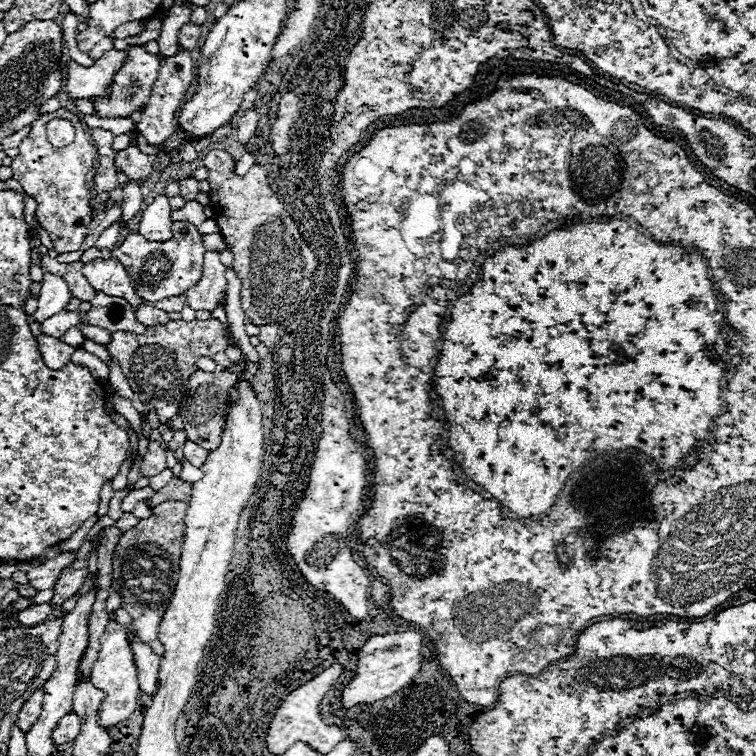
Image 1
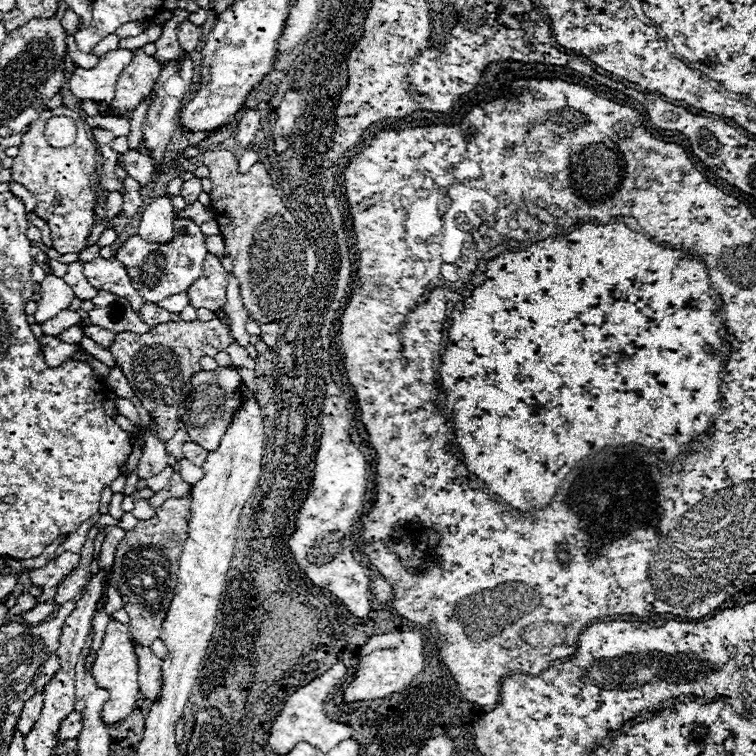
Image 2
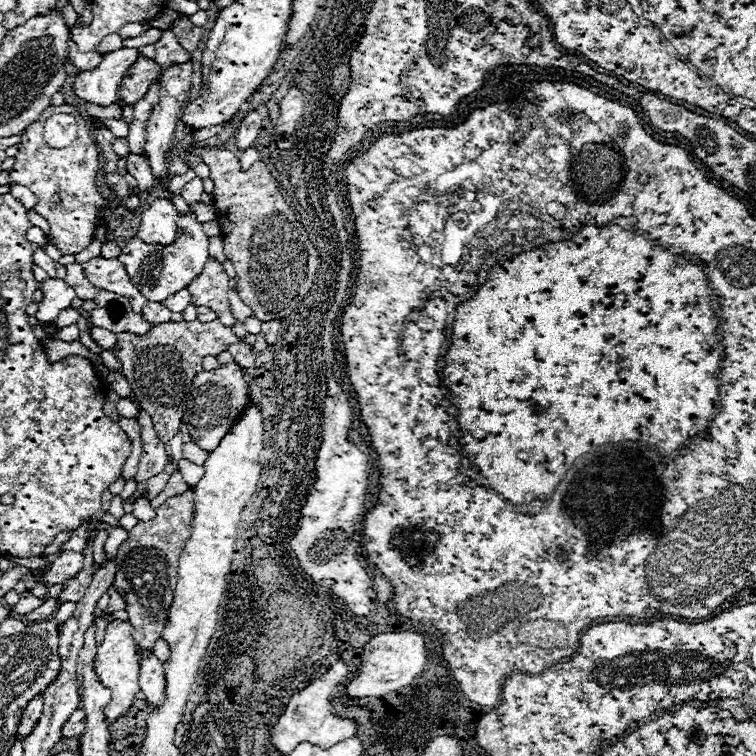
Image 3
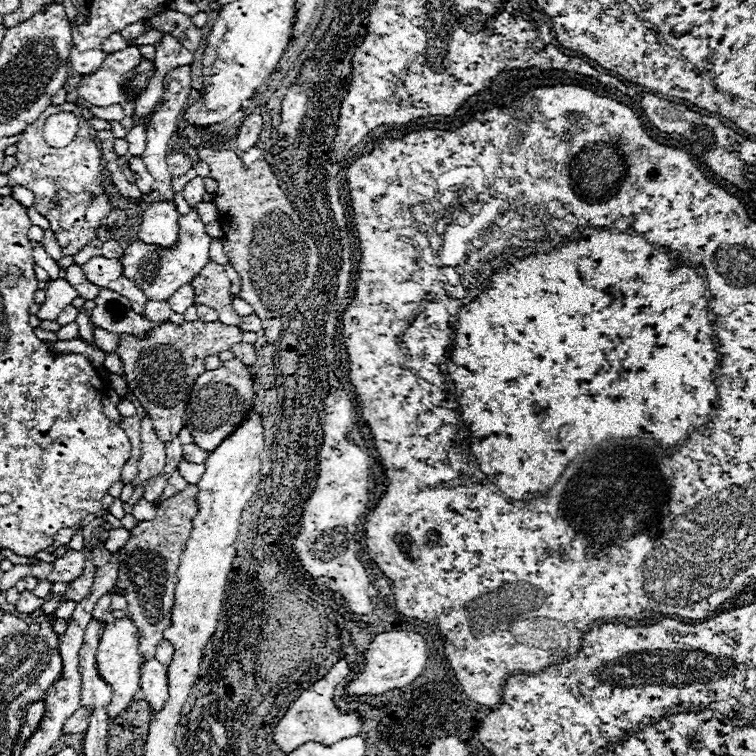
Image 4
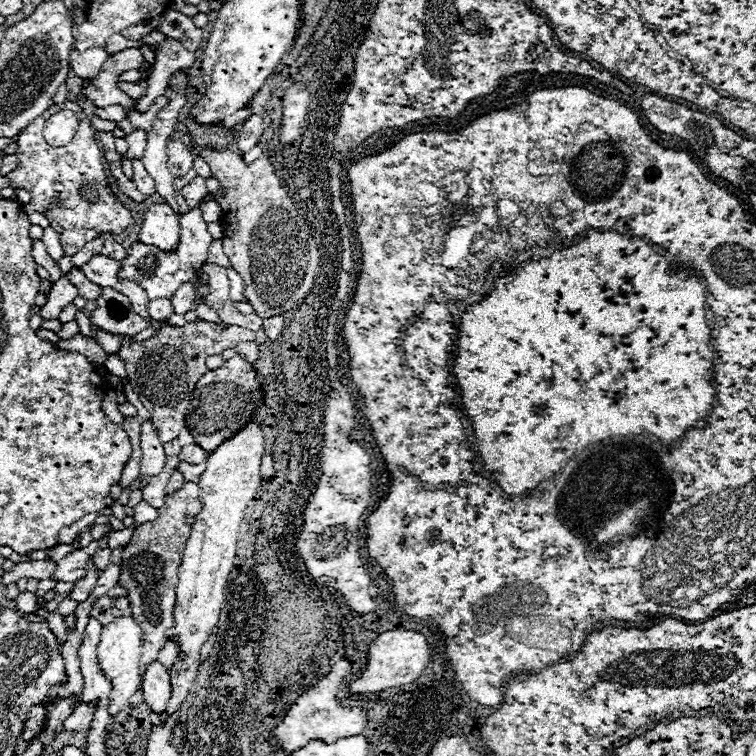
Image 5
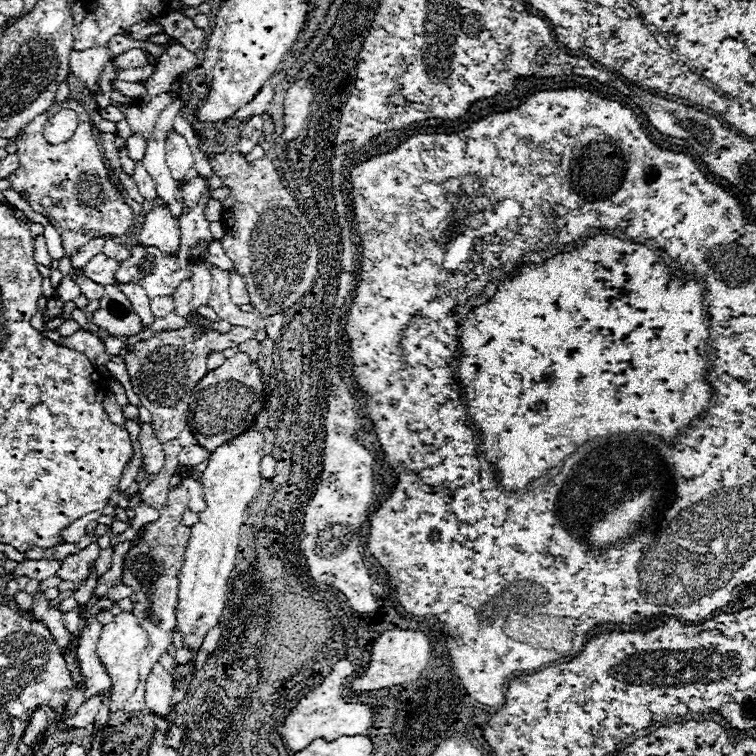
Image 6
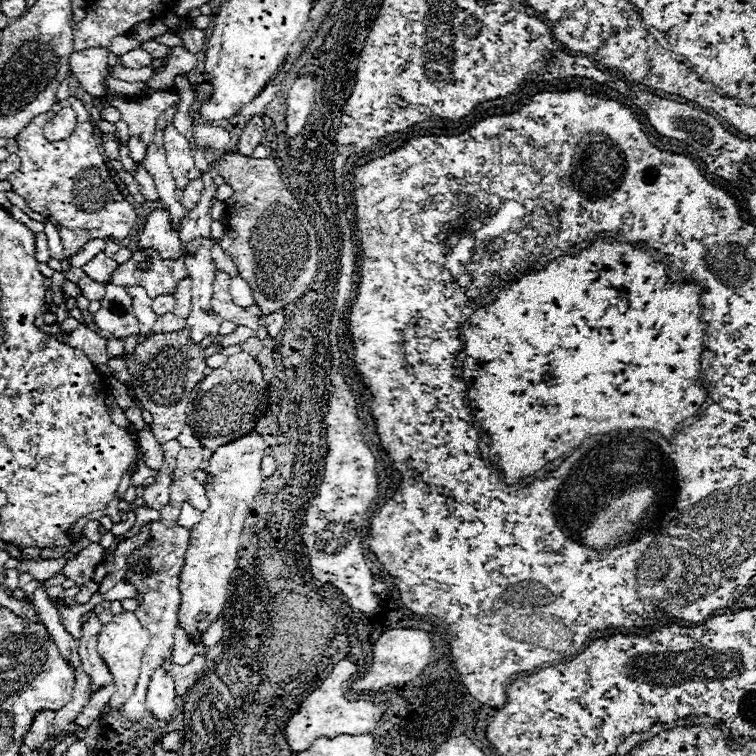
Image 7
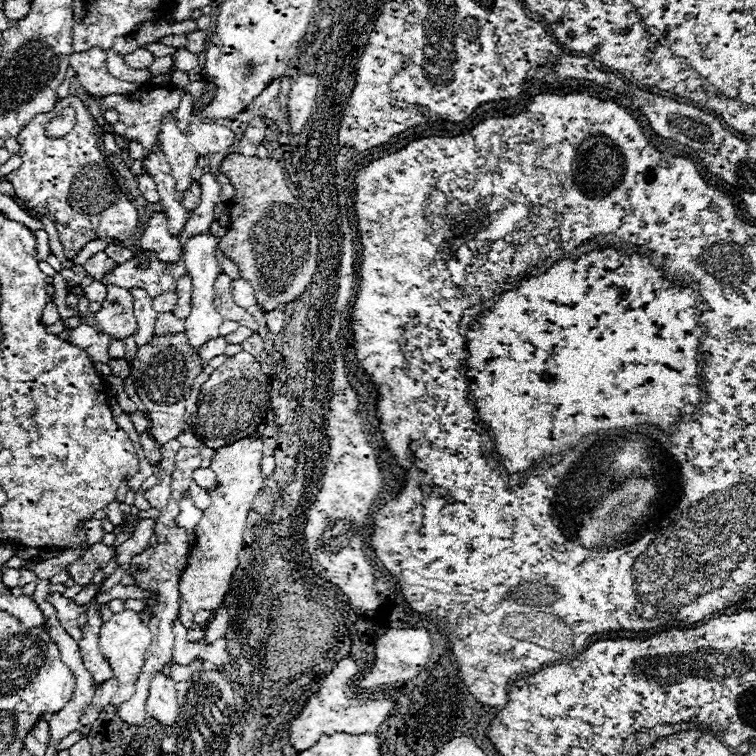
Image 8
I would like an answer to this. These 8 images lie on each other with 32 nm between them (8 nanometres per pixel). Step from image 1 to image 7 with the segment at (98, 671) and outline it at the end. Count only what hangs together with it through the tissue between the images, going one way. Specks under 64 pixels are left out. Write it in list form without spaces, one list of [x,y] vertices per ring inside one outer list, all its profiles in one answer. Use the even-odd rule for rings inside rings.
[[[124,610],[122,614],[112,616],[112,620],[102,626],[102,632],[98,638],[98,652],[106,660],[110,672],[112,672],[114,684],[116,684],[116,692],[110,698],[110,706],[114,710],[118,710],[134,694],[138,674],[140,674],[140,664],[142,664],[142,652],[148,646],[148,642],[150,642],[150,632],[138,622],[134,612]]]

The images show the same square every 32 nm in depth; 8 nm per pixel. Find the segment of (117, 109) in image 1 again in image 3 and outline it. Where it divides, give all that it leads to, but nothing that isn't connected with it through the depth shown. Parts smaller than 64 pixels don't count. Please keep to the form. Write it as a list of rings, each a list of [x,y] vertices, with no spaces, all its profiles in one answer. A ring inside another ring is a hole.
[[[140,54],[138,64],[134,64],[134,68],[130,68],[128,72],[130,72],[130,76],[124,76],[124,80],[120,82],[120,88],[118,88],[118,96],[122,100],[122,102],[118,102],[120,106],[136,104],[148,92],[152,80],[158,76],[160,68],[154,60]]]

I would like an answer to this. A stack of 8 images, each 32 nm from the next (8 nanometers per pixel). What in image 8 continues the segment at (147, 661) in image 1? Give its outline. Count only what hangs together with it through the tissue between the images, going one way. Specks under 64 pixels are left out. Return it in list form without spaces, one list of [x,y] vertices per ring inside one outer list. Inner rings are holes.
[[[164,674],[154,676],[146,700],[146,712],[150,718],[158,720],[164,726],[176,726],[182,722],[178,698],[176,698],[176,686],[168,676]]]

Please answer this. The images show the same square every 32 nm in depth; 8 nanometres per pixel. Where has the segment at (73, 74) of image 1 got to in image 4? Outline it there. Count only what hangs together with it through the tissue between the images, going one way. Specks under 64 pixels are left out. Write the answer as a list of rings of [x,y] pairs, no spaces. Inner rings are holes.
[[[128,46],[124,50],[108,54],[102,62],[100,70],[92,76],[84,76],[78,86],[78,94],[94,106],[120,104],[125,115],[121,124],[127,131],[133,126],[132,115],[135,101],[127,100],[118,83],[120,84],[122,74],[136,68],[140,64],[140,60],[142,60],[142,54],[136,46]]]

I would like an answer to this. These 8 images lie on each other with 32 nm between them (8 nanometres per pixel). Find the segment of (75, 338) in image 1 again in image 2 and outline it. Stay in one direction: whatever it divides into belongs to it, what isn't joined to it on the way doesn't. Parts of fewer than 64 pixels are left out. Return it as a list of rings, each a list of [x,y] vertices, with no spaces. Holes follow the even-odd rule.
[[[70,326],[70,328],[66,328],[62,334],[58,334],[58,338],[64,340],[64,342],[70,342],[70,344],[80,344],[80,340],[82,340],[82,330],[80,330],[78,326]]]

